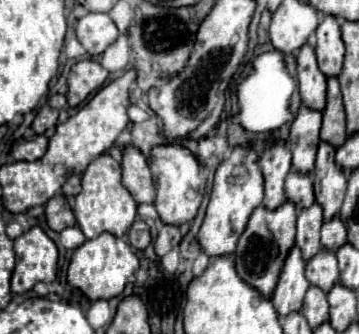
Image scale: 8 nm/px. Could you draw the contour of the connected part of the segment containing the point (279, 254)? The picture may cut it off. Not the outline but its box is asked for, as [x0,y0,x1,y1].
[236,201,296,297]

